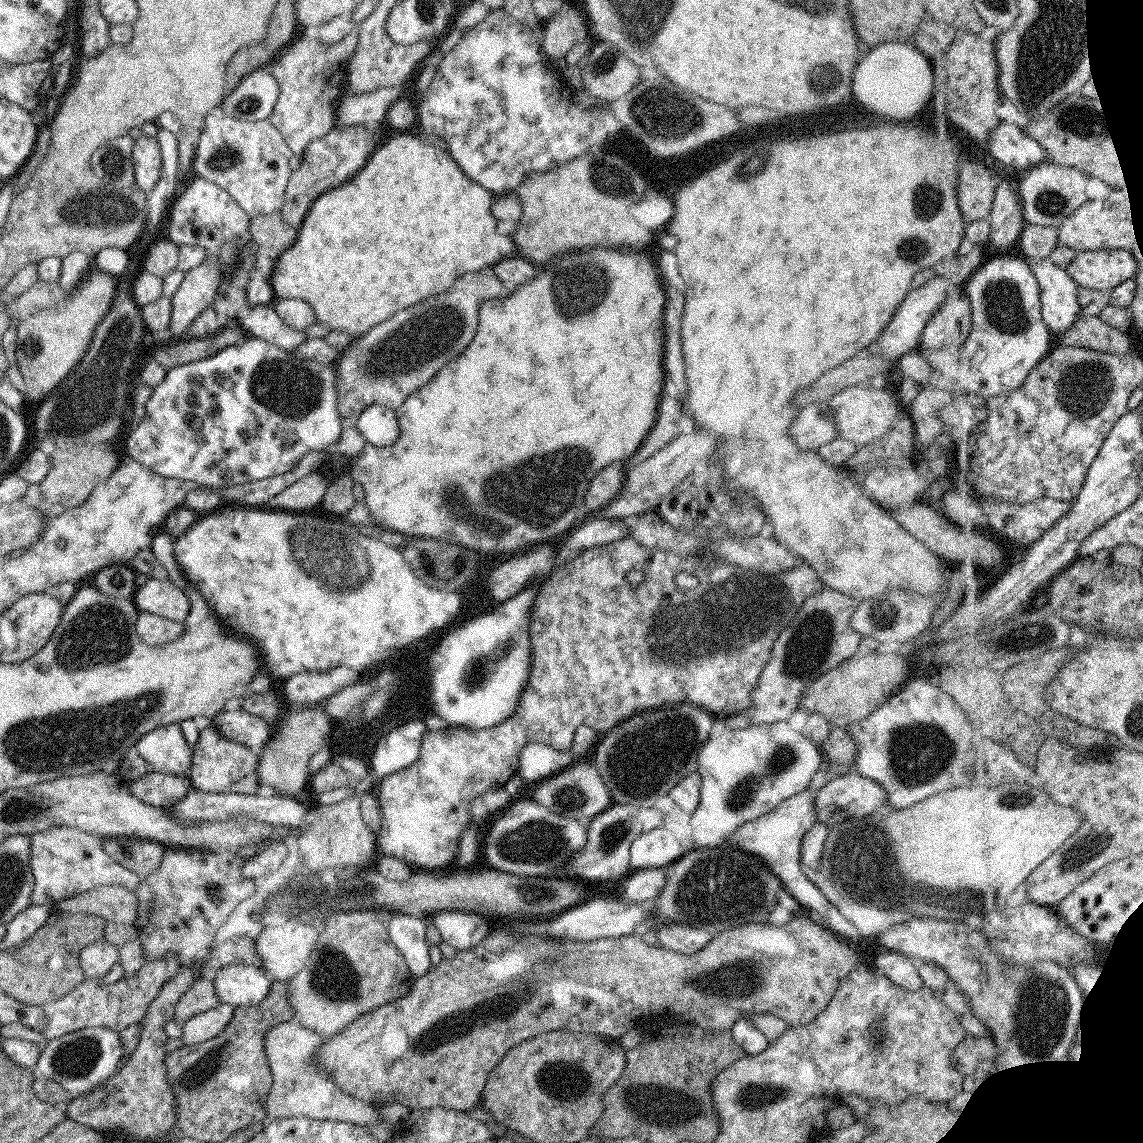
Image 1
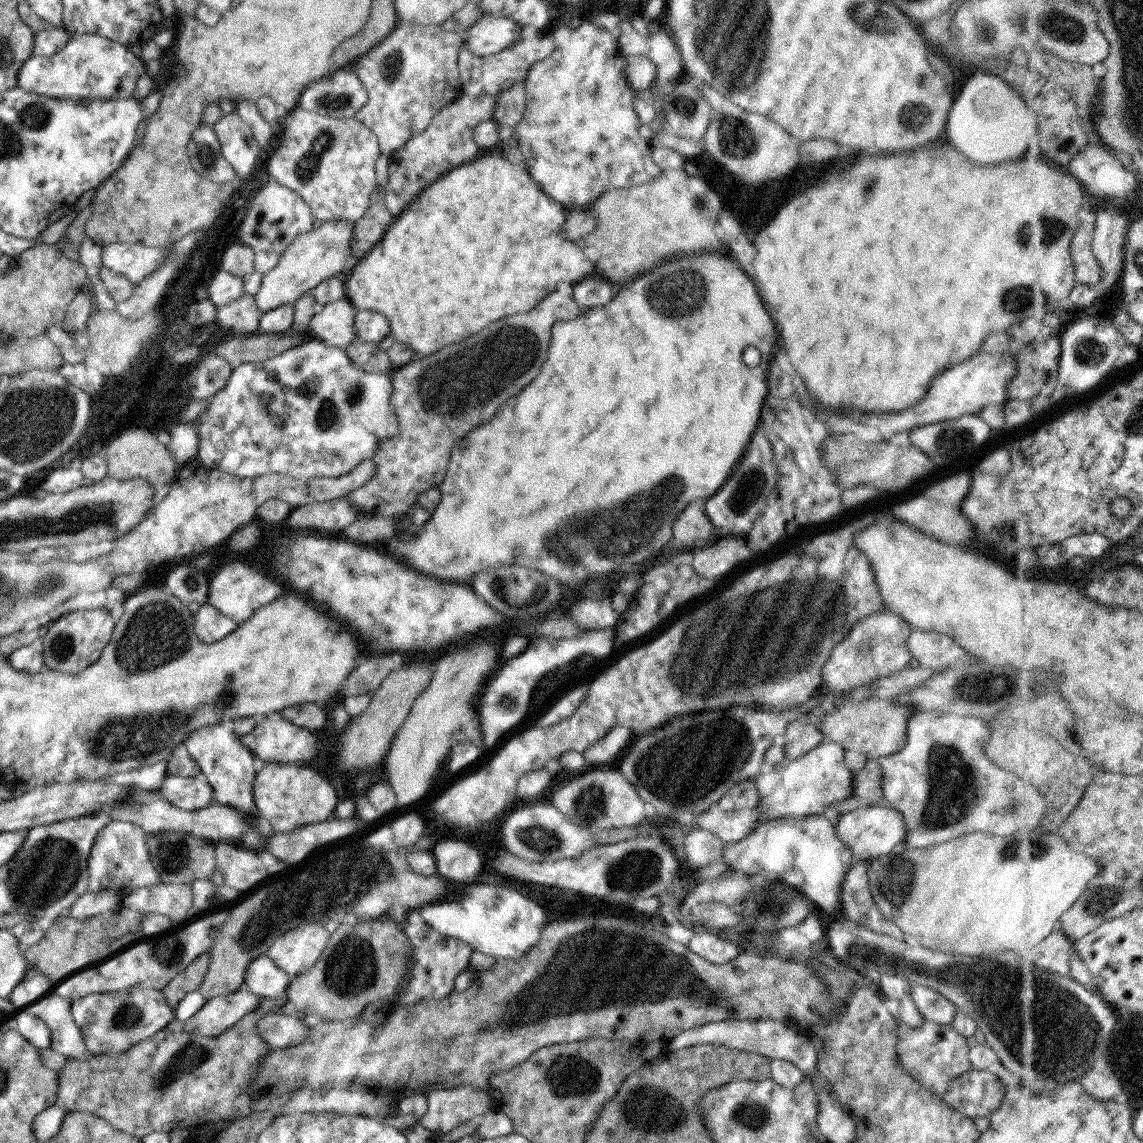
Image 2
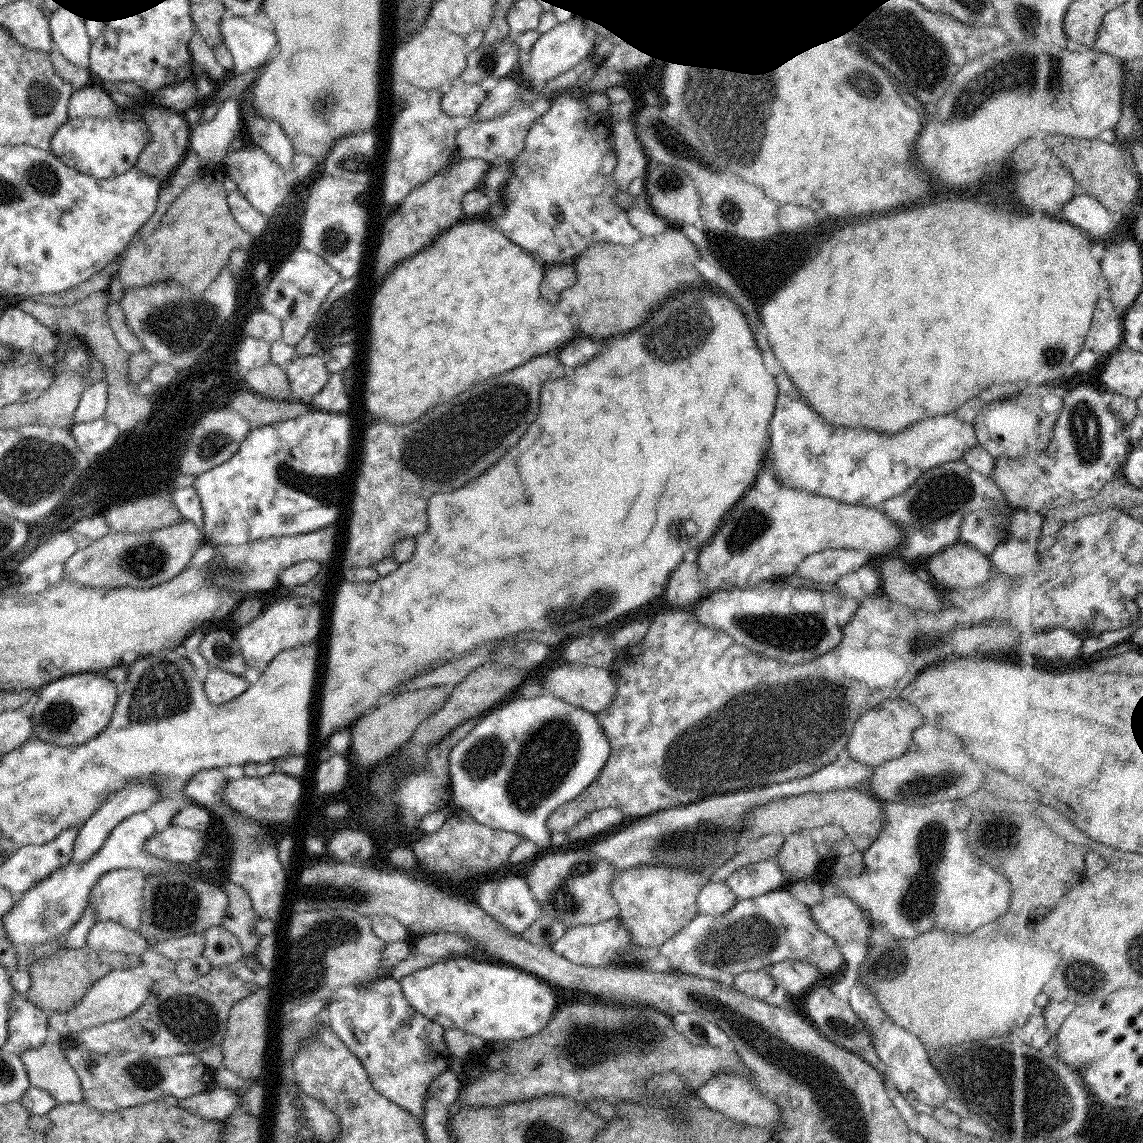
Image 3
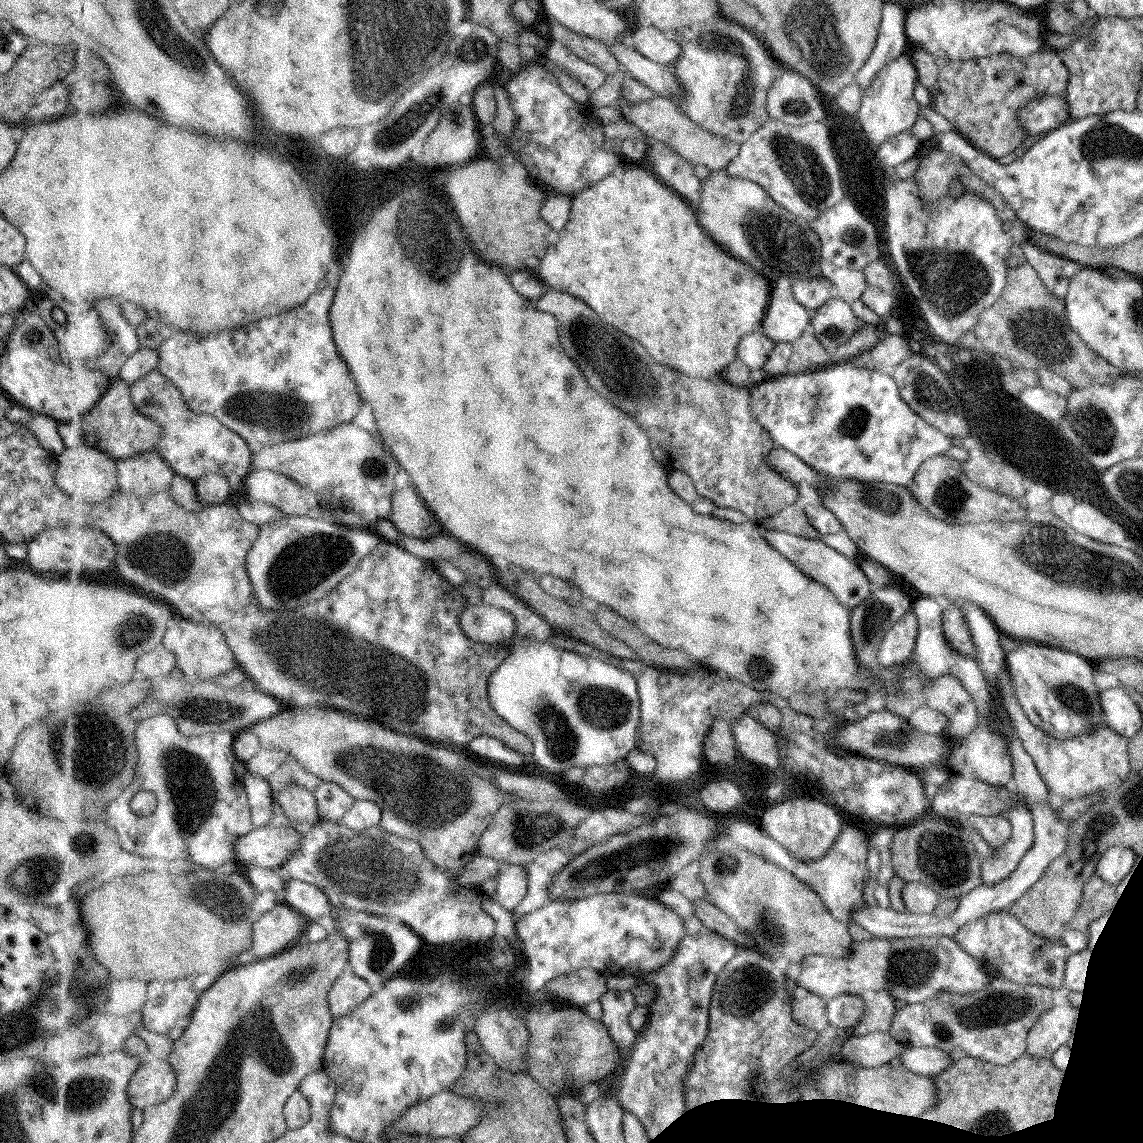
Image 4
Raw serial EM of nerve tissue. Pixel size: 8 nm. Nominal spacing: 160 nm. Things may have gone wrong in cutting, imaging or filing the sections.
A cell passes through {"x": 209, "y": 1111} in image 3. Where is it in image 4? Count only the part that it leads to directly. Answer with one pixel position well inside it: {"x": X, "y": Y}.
{"x": 925, "y": 1061}

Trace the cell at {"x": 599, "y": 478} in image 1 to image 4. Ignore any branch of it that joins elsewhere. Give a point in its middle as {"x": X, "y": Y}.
{"x": 411, "y": 515}

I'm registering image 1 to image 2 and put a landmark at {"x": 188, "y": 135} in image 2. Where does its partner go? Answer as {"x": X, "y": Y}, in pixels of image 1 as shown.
{"x": 100, "y": 144}

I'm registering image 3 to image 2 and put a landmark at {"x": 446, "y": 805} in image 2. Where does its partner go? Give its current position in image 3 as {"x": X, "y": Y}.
{"x": 436, "y": 887}

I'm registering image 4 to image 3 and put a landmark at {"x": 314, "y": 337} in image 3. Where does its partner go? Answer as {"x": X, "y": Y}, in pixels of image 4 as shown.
{"x": 827, "y": 281}

